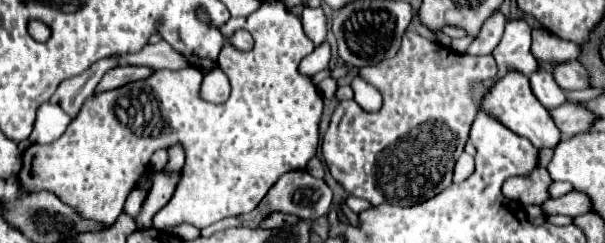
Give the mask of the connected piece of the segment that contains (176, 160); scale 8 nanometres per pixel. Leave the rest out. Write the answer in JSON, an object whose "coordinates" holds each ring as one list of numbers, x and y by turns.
{"coordinates":[[174,145,174,147,168,149,168,153,170,153,170,161,168,161,168,165,166,165,166,171,178,171,180,167,184,167,184,159,186,159,184,147]]}

